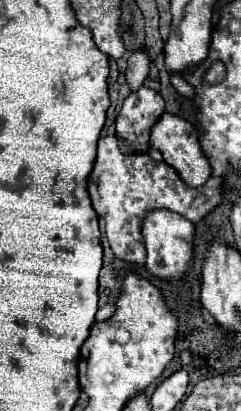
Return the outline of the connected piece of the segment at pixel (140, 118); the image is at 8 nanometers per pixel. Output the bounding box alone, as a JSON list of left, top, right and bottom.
[117,87,165,151]

